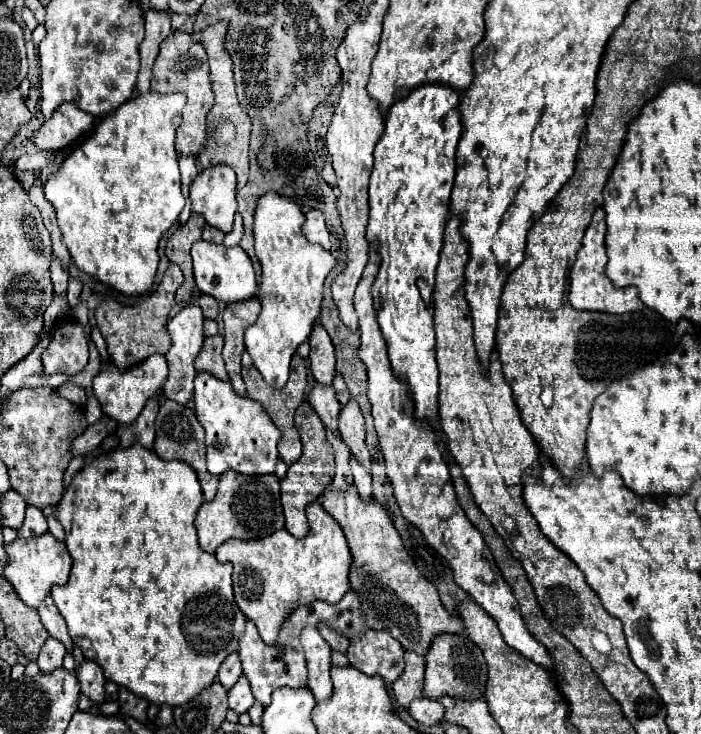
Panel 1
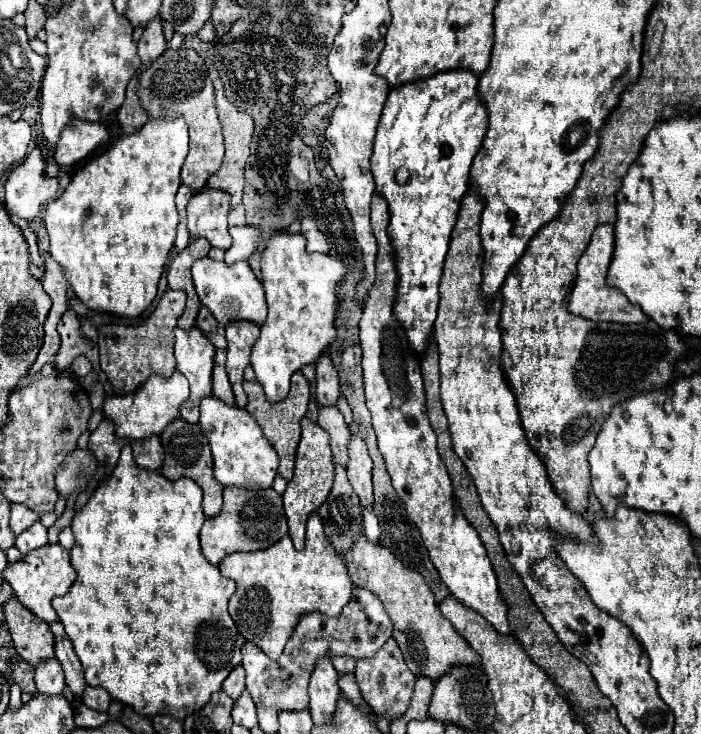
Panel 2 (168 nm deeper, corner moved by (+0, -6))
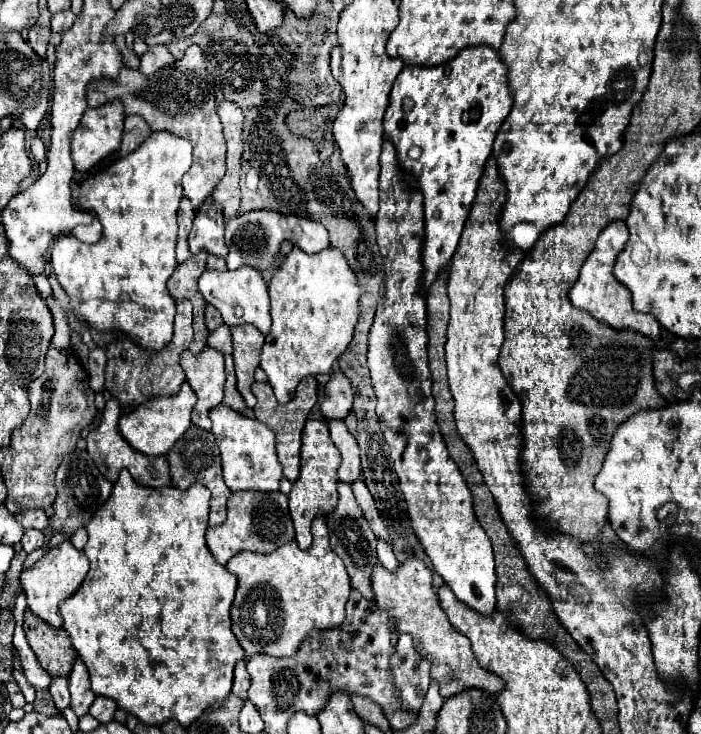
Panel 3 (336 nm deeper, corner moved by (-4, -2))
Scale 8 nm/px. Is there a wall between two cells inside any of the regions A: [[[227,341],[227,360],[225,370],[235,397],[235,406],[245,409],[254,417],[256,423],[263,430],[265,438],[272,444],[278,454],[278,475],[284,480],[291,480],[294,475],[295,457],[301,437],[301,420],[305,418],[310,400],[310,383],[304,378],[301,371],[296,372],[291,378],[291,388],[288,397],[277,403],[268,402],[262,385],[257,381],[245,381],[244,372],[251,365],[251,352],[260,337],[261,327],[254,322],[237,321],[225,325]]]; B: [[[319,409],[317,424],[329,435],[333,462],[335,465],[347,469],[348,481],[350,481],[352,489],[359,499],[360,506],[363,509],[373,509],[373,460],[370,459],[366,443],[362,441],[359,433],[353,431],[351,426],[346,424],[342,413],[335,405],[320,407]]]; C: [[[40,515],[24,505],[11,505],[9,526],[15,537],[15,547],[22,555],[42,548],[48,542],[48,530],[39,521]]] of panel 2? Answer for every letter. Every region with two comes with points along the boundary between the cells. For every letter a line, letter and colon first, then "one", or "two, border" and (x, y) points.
A: two, border (245, 381), (242, 384), (246, 395), (245, 408)
B: two, border (352, 430), (347, 445), (347, 468)
C: two, border (39, 521), (36, 521), (15, 537)

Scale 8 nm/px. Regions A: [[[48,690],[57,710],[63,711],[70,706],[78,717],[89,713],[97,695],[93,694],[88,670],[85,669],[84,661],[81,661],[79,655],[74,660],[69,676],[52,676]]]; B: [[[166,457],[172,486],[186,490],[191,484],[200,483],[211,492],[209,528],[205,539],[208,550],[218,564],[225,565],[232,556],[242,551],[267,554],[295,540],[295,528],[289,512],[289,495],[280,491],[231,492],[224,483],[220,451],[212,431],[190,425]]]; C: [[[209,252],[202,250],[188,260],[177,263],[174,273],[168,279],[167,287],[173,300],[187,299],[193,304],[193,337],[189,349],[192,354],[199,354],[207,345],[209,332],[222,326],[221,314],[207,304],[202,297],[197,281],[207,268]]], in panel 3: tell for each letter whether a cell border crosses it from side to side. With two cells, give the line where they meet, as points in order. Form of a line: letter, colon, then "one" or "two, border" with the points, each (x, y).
A: two, border (67, 677), (70, 697), (69, 705)
B: two, border (231, 492), (226, 501), (225, 519), (222, 523), (209, 526)
C: two, border (207, 304), (204, 307), (204, 325), (209, 331)

